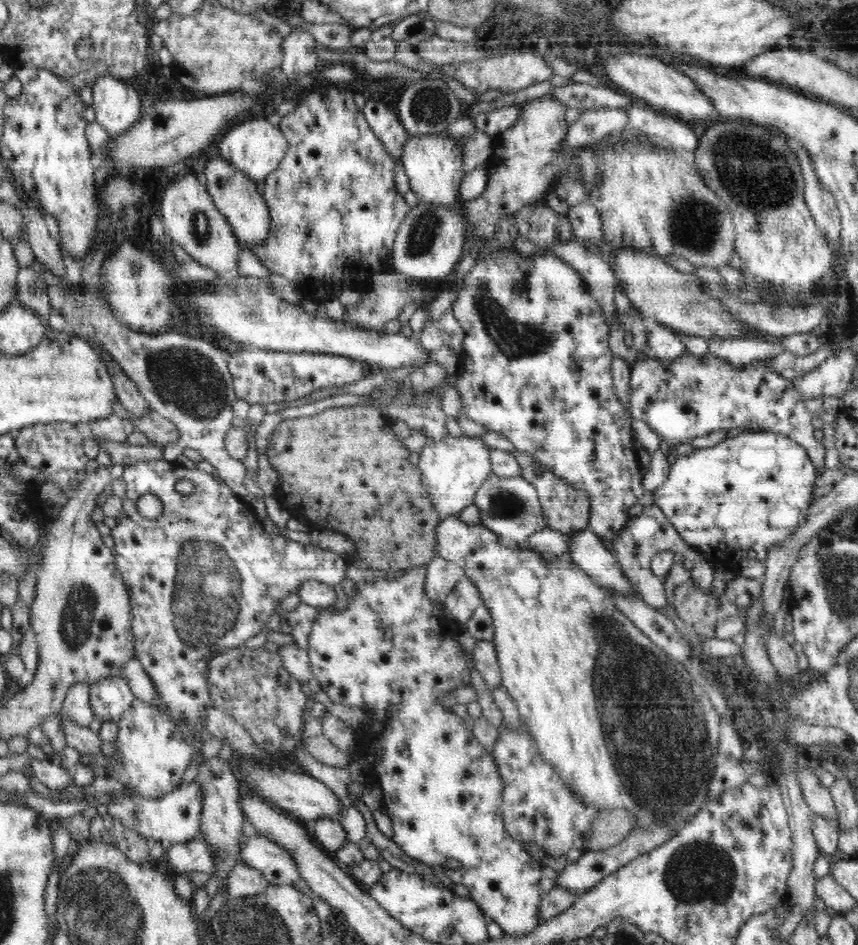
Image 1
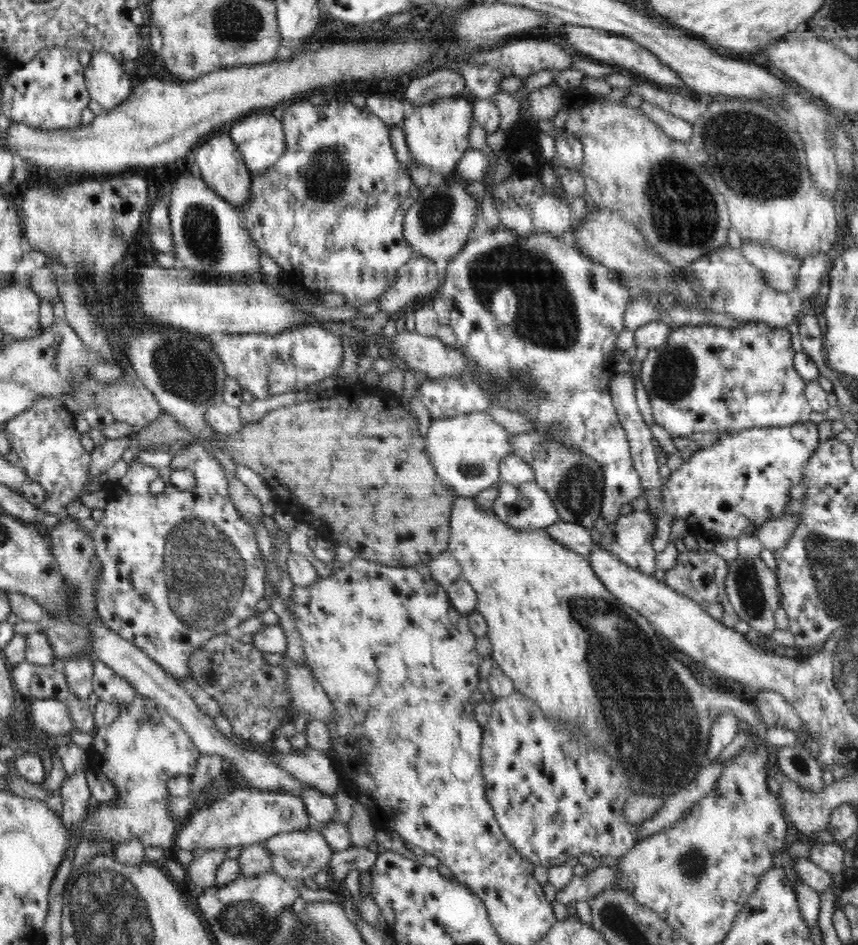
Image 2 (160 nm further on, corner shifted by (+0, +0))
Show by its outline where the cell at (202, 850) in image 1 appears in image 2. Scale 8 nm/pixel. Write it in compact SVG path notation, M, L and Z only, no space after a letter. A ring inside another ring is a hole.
M243 786L236 788L219 802L210 806L203 805L200 809L193 811L179 827L173 844L175 849L181 848L191 852L196 849L226 849L228 851L236 846L241 846L244 850L250 844L262 843L275 834L308 829L308 818L303 800L292 791L289 793L288 791L264 791L256 787Z

